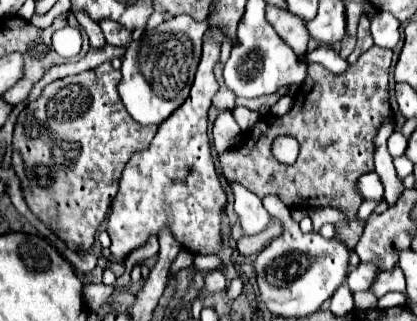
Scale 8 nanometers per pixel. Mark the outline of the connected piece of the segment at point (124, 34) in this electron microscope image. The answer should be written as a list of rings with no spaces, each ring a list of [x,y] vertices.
[[[101,20],[99,26],[101,26],[103,34],[105,34],[107,44],[111,44],[111,46],[125,46],[127,40],[129,40],[129,36],[131,36],[129,30],[121,28],[121,26],[119,26],[117,22],[113,22],[113,20]]]

